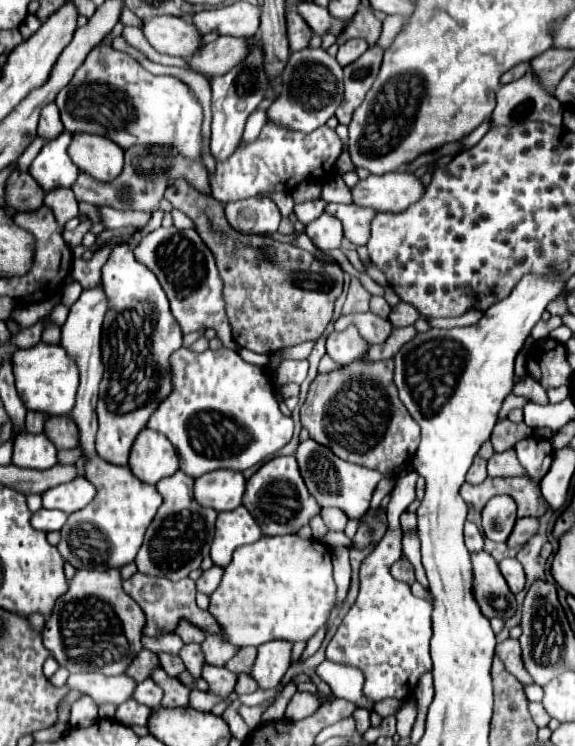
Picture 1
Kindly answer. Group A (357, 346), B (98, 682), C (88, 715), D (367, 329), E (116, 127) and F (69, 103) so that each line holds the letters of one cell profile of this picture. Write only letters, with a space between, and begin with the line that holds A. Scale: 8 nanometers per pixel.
A
B
C
D
E F

